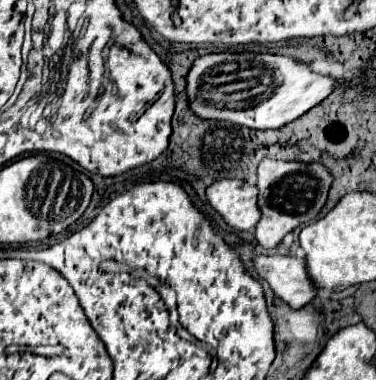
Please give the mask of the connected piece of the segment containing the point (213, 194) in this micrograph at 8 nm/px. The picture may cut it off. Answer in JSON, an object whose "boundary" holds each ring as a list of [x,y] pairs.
{"boundary":[[[221,179],[207,187],[207,203],[235,231],[249,231],[261,213],[257,207],[257,187],[239,179]]]}

